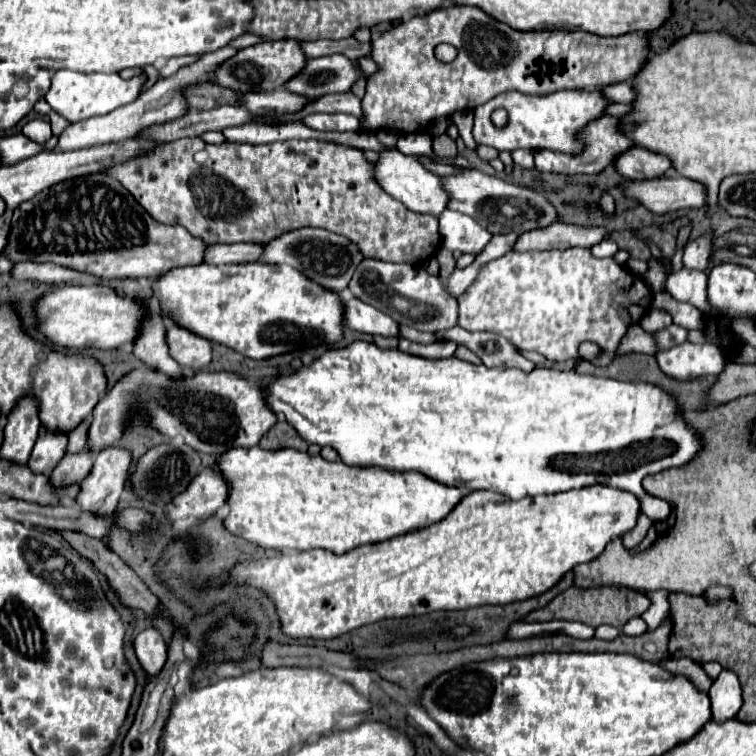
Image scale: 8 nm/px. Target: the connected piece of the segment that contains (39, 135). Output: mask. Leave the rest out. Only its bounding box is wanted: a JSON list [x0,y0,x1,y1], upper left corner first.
[23,118,51,142]

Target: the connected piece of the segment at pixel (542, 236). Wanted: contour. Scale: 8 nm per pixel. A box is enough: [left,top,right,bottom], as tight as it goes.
[513,222,607,252]

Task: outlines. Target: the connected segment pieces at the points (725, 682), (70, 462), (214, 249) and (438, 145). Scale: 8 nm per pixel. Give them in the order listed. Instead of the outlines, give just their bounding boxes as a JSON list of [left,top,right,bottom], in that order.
[[709,670,743,720],[49,450,93,488],[203,244,263,264],[433,134,457,158]]

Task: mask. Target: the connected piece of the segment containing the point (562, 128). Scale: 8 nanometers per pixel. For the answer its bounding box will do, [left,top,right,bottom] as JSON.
[473,90,607,152]

